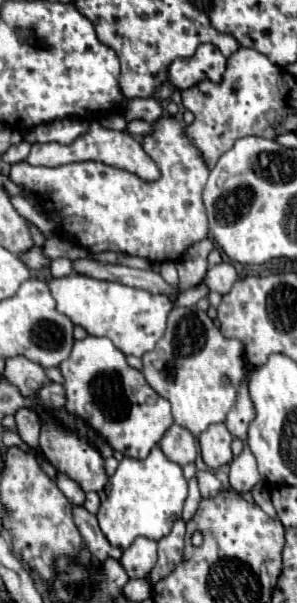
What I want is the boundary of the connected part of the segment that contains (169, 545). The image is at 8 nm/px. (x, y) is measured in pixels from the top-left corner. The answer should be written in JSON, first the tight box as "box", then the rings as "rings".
{"box":[149,518,185,584],"rings":[[[179,518],[173,524],[171,532],[157,542],[159,560],[149,574],[151,584],[157,584],[161,578],[169,576],[175,570],[175,566],[179,564],[179,560],[183,560],[183,536],[185,536],[185,522]]]}

